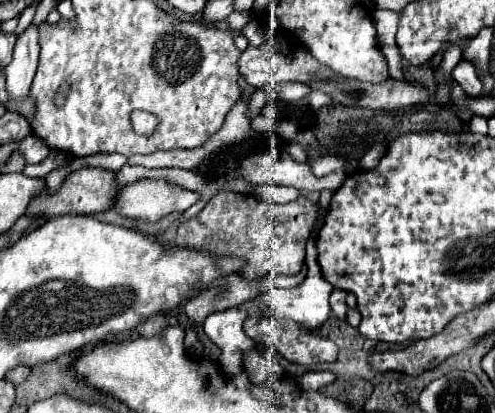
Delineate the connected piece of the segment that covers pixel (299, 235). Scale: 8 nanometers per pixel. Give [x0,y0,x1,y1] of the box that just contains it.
[176,193,316,279]

